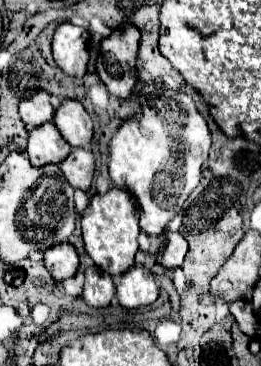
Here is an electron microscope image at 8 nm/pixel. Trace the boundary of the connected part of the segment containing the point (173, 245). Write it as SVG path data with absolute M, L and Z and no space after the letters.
M168 232L166 234L166 242L160 248L160 252L158 252L156 258L158 258L158 262L164 268L172 270L172 268L182 266L186 252L188 252L188 242L184 240L184 236L180 232Z

